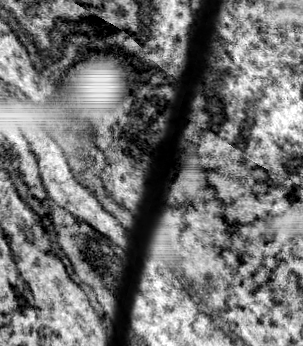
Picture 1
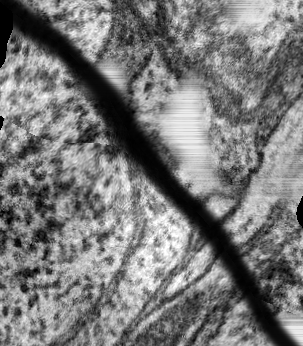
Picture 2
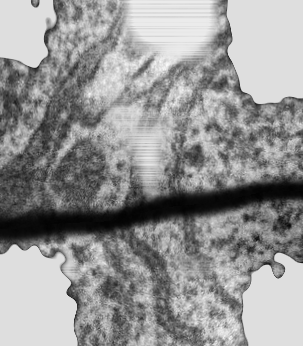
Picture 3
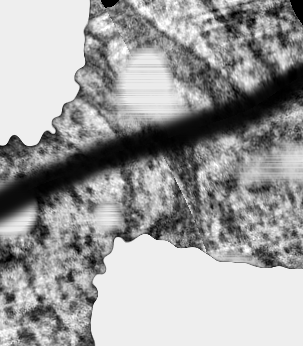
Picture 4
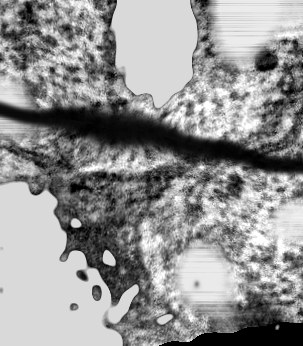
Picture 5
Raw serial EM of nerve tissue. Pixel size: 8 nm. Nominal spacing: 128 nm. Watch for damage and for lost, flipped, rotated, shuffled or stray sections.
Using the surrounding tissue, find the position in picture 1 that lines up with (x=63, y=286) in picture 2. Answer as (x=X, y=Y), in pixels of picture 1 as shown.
(x=220, y=290)

